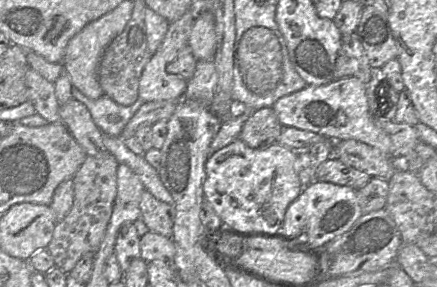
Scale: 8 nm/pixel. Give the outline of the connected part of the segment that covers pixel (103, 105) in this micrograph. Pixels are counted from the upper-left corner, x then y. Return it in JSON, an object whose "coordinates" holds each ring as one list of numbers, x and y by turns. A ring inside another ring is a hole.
{"coordinates":[[72,86,72,98,83,103,90,112,94,123,103,134,120,136,123,128,145,103,141,98,129,106,116,103,109,96,103,94,97,99,85,96,78,88]]}

